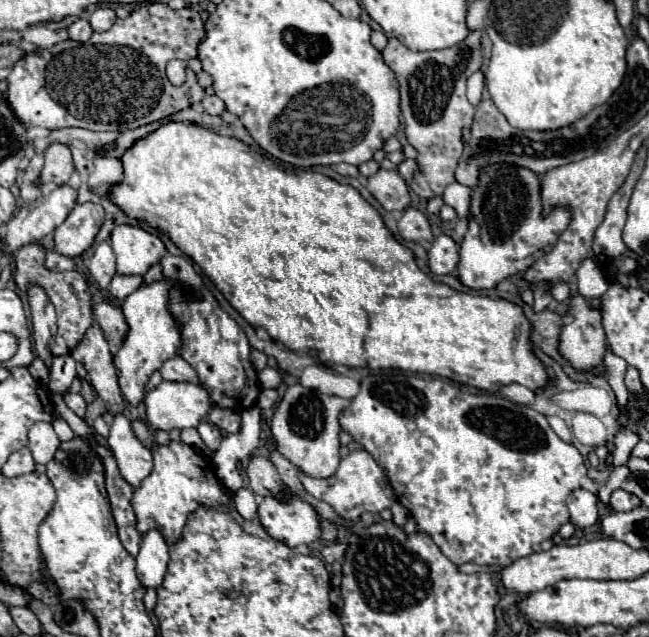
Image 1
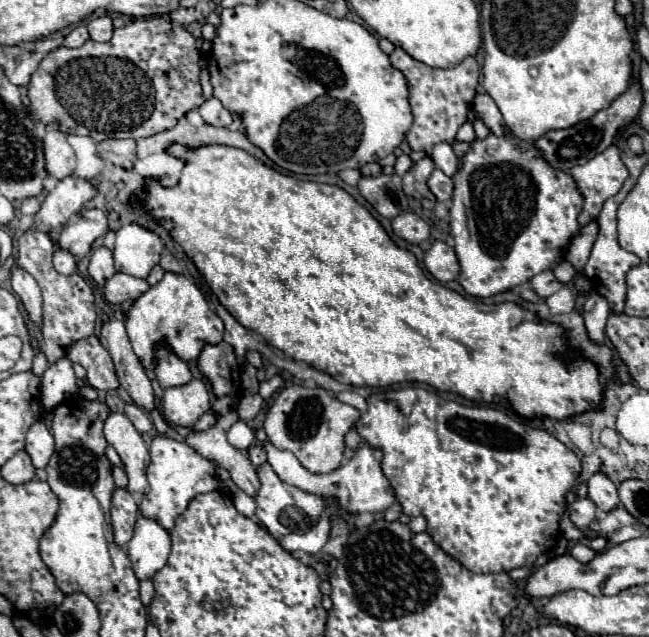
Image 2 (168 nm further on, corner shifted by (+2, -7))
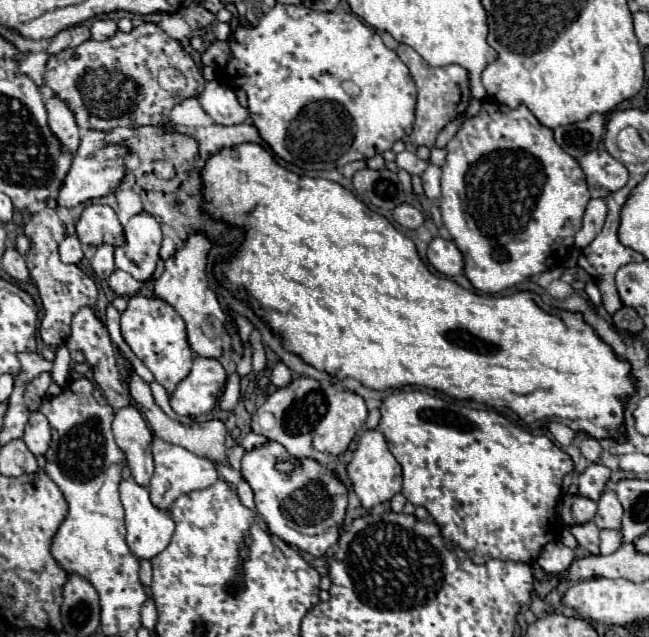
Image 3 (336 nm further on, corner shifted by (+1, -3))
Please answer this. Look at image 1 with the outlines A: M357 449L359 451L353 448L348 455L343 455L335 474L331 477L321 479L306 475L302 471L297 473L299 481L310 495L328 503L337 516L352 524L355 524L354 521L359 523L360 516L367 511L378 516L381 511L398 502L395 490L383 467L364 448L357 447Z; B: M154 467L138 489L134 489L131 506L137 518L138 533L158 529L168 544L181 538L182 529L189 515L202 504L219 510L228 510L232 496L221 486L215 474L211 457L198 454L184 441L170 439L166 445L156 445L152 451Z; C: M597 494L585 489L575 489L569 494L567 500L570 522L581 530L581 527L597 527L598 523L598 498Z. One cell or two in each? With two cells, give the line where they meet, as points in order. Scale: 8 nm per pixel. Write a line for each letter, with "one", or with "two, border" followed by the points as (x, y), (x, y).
A: one
B: one
C: one

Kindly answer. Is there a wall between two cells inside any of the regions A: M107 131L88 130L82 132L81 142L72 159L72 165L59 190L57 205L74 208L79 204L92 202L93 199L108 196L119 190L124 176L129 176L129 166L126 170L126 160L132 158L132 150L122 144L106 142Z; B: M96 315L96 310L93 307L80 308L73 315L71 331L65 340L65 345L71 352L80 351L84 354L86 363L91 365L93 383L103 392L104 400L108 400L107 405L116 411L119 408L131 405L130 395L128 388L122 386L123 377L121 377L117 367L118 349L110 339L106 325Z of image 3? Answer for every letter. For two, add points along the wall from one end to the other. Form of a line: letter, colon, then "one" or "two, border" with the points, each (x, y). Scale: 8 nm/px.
A: one
B: one

